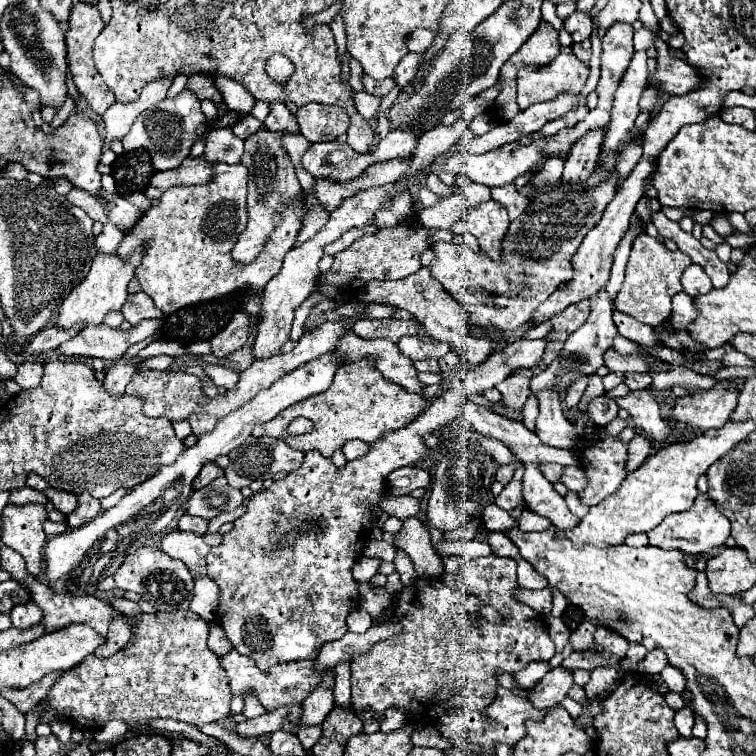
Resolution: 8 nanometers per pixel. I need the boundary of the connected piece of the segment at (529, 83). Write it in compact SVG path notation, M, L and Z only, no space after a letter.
M560 53L550 65L542 69L518 71L518 107L554 99L558 93L580 93L588 81L590 69L572 53Z

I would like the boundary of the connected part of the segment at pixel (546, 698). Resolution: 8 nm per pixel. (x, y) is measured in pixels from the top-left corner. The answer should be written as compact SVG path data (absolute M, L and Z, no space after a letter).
M562 667L552 669L546 673L546 677L526 691L526 699L536 709L550 709L562 701L562 697L568 693L568 689L574 685L572 671L566 671Z

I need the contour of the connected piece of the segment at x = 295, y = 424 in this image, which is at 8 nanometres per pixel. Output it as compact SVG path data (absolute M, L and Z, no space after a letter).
M299 417L289 424L288 435L306 435L308 431L312 431L312 427L314 427L314 425L312 425L312 421Z

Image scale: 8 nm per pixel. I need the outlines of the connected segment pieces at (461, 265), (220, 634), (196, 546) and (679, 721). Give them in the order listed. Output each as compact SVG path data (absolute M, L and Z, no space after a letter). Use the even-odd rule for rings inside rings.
M614 171L610 179L602 181L600 185L596 185L592 189L576 187L576 185L562 185L562 187L558 185L552 191L538 193L530 201L528 209L516 221L510 223L508 235L506 235L504 245L502 245L502 263L500 265L496 265L484 253L474 255L474 251L470 247L466 247L464 243L460 243L460 245L456 245L456 243L440 243L440 241L432 243L432 251L434 251L434 261L430 263L432 277L438 279L442 283L442 287L470 313L468 323L476 323L476 325L482 325L482 327L496 327L496 329L502 329L502 331L514 331L518 325L526 323L532 317L532 311L544 299L548 299L548 295L552 295L552 291L558 285L572 279L572 255L578 251L584 235L602 219L602 213L608 207L608 203L614 199L614 195L616 195L616 179L618 179L618 173ZM470 285L482 287L484 291L492 293L494 303L500 307L500 311L488 309L482 303L478 303L476 299L468 299L466 291L468 291Z
M210 621L208 625L210 625L208 647L210 647L218 657L222 657L222 655L226 655L228 651L232 651L234 647L232 647L230 639L224 635L224 629L218 625L218 621Z
M174 531L162 539L160 549L168 553L172 559L182 561L194 579L206 575L206 555L210 547L204 543L202 535Z
M684 707L684 709L676 711L674 725L676 725L676 729L678 729L680 737L686 737L686 739L688 739L688 737L692 737L692 727L694 727L694 713L692 713L688 707Z

